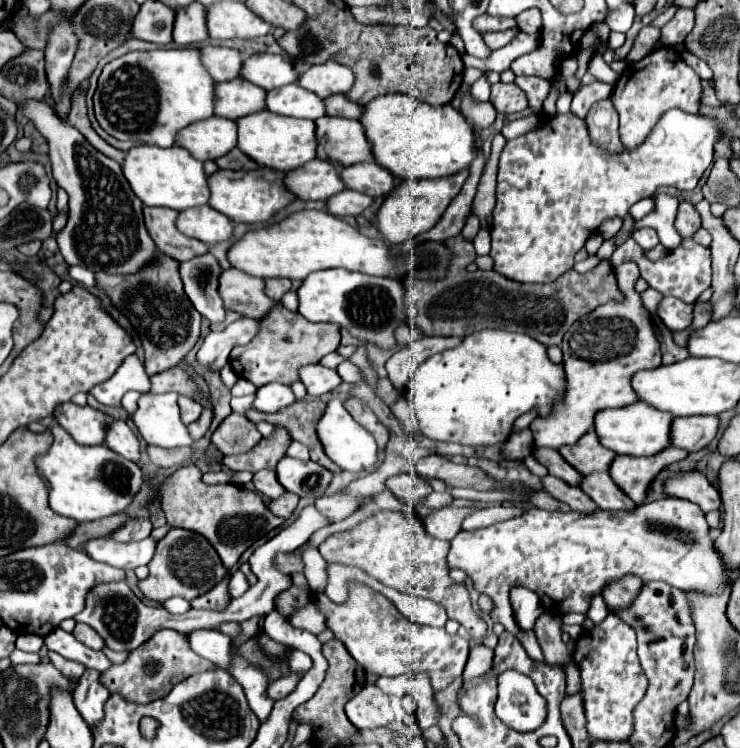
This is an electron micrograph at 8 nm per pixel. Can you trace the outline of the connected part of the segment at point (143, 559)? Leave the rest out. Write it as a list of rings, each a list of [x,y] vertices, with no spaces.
[[[99,538],[85,546],[85,552],[93,556],[97,562],[105,562],[109,566],[121,568],[121,570],[135,570],[137,566],[149,564],[149,560],[155,554],[155,538],[145,538],[141,542],[129,542],[121,544],[113,538]]]

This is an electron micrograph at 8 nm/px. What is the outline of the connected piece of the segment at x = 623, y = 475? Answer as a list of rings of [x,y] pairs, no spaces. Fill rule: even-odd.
[[[671,446],[669,450],[663,450],[661,454],[655,454],[653,458],[633,458],[633,456],[625,458],[625,456],[617,456],[613,460],[613,466],[611,466],[609,474],[615,480],[615,484],[635,504],[641,504],[641,502],[645,502],[649,486],[655,480],[655,476],[663,468],[685,460],[687,456],[689,456],[687,450],[675,448],[675,446]]]

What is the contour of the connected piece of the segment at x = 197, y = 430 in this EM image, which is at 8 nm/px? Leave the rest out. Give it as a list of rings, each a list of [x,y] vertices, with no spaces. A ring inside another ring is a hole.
[[[203,410],[203,414],[201,414],[201,418],[197,420],[197,422],[193,422],[193,424],[189,424],[187,428],[189,428],[189,434],[193,434],[193,438],[195,440],[199,440],[199,438],[203,438],[205,436],[205,432],[207,432],[207,428],[209,428],[209,424],[211,424],[211,420],[213,420],[213,412],[211,410]]]

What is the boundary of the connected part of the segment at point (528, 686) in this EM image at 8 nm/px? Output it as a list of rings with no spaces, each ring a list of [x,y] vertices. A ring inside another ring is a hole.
[[[507,670],[499,678],[495,714],[503,724],[517,732],[533,732],[547,718],[547,702],[525,674]]]

